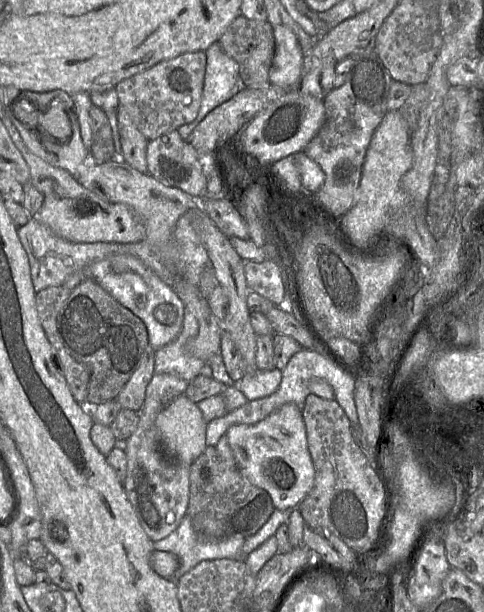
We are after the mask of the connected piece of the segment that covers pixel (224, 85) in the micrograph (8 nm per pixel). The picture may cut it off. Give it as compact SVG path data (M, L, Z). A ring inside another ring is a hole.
M218 42L208 47L205 54L206 70L198 115L194 121L177 129L184 140L211 110L229 100L242 88L237 62L224 52Z

